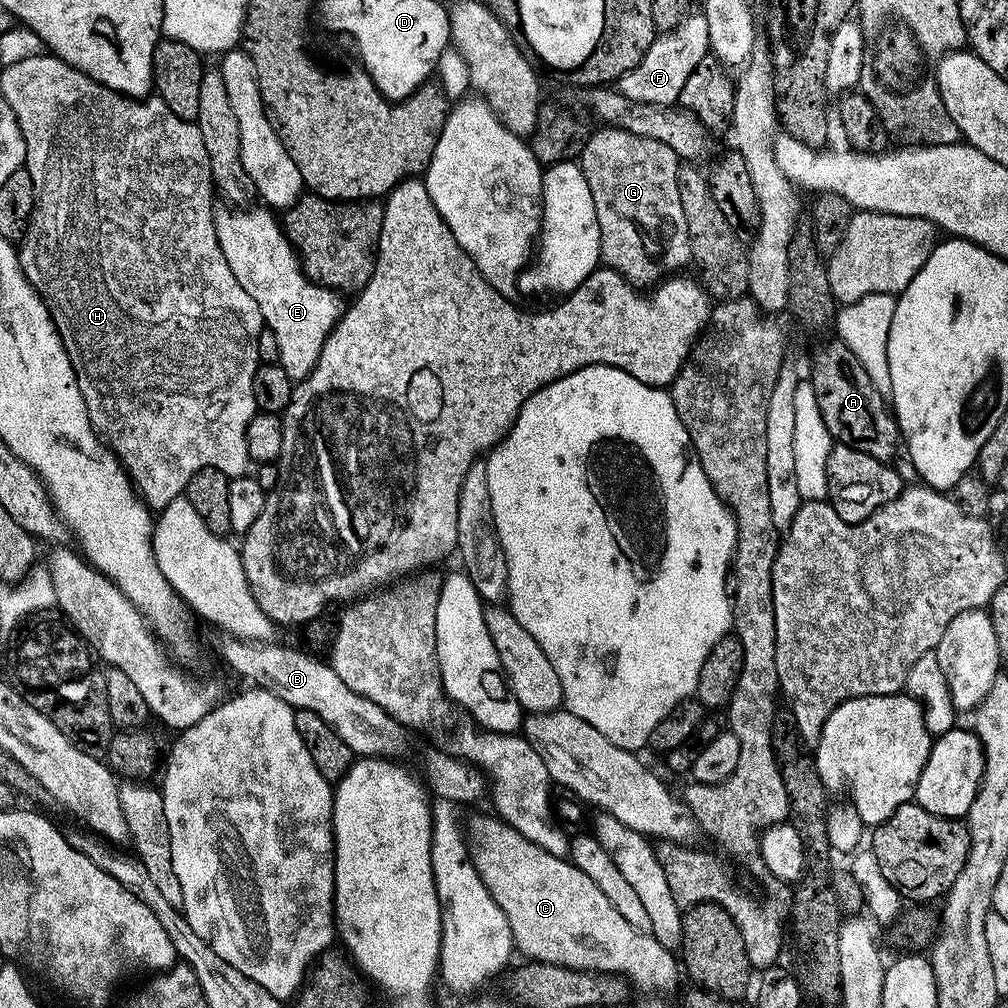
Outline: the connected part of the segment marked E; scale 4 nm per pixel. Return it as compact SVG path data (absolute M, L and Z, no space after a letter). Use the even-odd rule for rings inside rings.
M252 206L247 210L223 207L215 209L222 254L226 254L226 262L230 262L230 270L234 270L234 278L238 278L242 290L258 302L265 325L278 338L278 363L294 382L305 380L314 370L333 326L344 315L346 304L340 301L341 293L308 279L281 221L275 220L267 207Z

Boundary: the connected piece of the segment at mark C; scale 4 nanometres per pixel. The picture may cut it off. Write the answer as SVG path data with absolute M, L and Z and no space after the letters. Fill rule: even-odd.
M489 814L489 816L476 816L472 820L472 832L470 828L470 859L478 870L486 890L490 890L490 894L494 898L494 902L498 902L502 914L506 914L506 922L510 922L510 930L512 931L512 943L519 955L521 952L524 958L527 958L529 961L541 964L557 964L563 968L572 968L575 972L606 972L615 974L626 978L629 985L636 987L637 984L644 992L664 992L667 988L675 986L676 968L678 972L677 957L675 960L672 957L675 955L669 949L663 948L649 933L640 932L634 926L630 926L630 922L626 922L626 918L622 918L622 914L618 914L618 910L614 910L614 902L610 902L610 898L606 898L606 894L602 890L598 890L595 882L590 878L586 878L586 874L582 874L582 870L578 870L578 866L573 864L571 859L555 856L554 854L546 854L546 850L542 850L542 846L534 846L534 842L522 838L522 834L518 834L518 830L514 830L509 824L505 824L503 820L492 814Z

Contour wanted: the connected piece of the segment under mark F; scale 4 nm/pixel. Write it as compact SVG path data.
M689 14L672 32L657 35L642 62L618 82L618 90L639 104L653 104L659 108L675 105L682 94L682 86L686 86L686 78L694 74L698 62L702 62L709 52L706 18L703 14Z

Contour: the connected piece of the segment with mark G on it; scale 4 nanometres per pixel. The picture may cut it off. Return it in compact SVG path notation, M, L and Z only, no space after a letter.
M600 127L589 135L580 151L578 163L590 186L590 198L594 198L603 267L612 268L637 286L663 281L669 274L687 269L684 267L691 265L693 258L686 213L682 211L682 194L678 194L678 174L682 167L680 157L666 146L666 142L654 142L654 138L642 138L621 128Z

